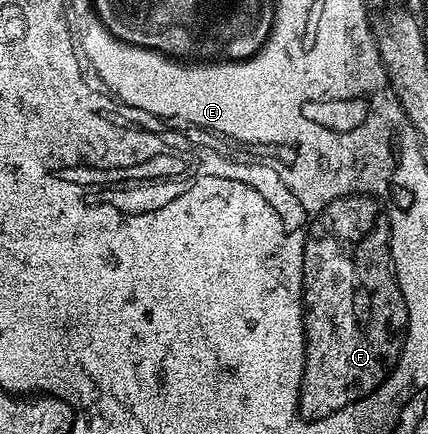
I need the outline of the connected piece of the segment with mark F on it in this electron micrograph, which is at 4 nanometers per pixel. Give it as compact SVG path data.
M347 195L330 201L326 209L308 224L304 237L304 322L310 325L310 387L316 394L316 407L320 413L340 413L352 403L364 399L388 376L388 372L400 360L400 350L404 348L404 333L408 329L408 310L400 287L392 269L392 232L388 230L388 216L378 199L371 195Z

